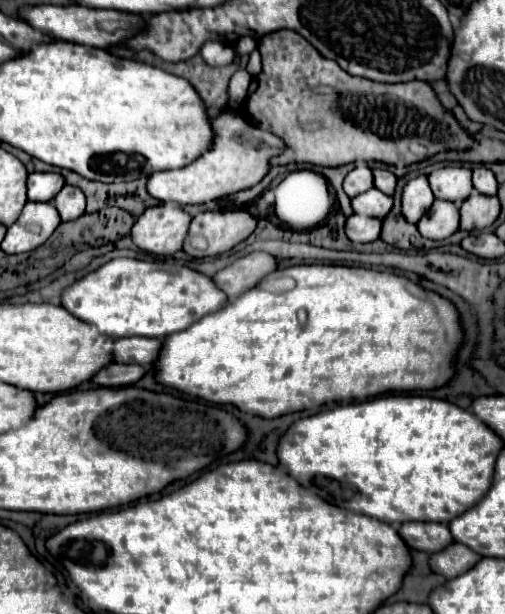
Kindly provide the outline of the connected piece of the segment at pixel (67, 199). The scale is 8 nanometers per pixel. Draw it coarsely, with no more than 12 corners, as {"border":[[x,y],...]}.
{"border":[[64,185],[52,199],[62,221],[84,213],[86,197],[78,187]]}

